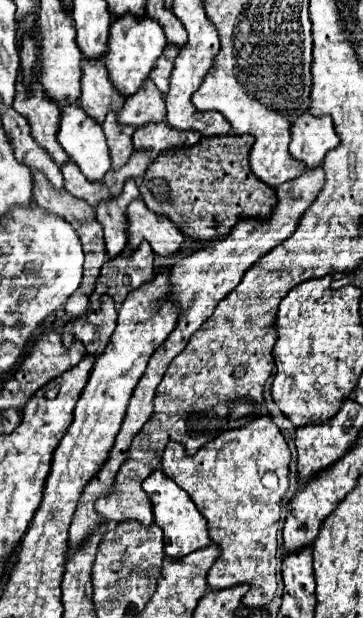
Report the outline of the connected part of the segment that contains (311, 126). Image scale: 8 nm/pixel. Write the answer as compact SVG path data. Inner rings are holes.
M306 113L294 121L290 155L304 161L310 171L320 167L324 155L336 145L340 145L340 137L332 127L330 117L312 117Z

